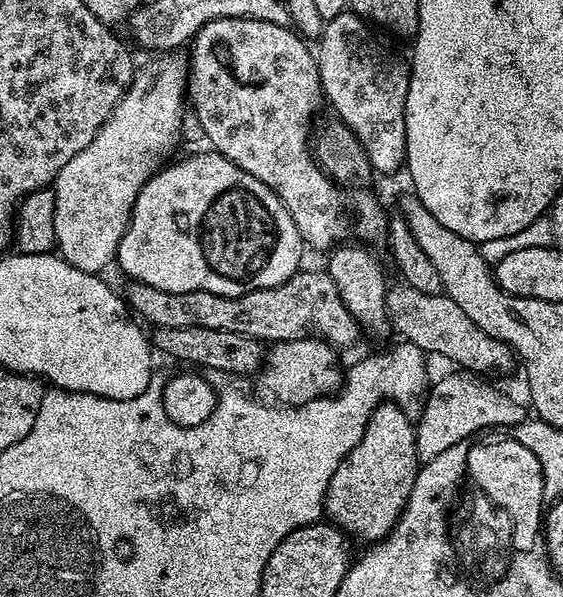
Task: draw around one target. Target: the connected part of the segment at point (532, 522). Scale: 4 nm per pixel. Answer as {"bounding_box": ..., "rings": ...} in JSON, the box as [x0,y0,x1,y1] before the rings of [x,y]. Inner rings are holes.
{"bounding_box":[466,439,546,553],"rings":[[[515,439],[486,445],[471,444],[467,448],[466,468],[469,480],[471,478],[474,481],[482,495],[490,493],[510,509],[516,525],[516,543],[520,545],[520,553],[533,550],[536,536],[539,538],[542,533],[546,503],[543,493],[543,470],[540,469],[540,461],[536,455]]]}

